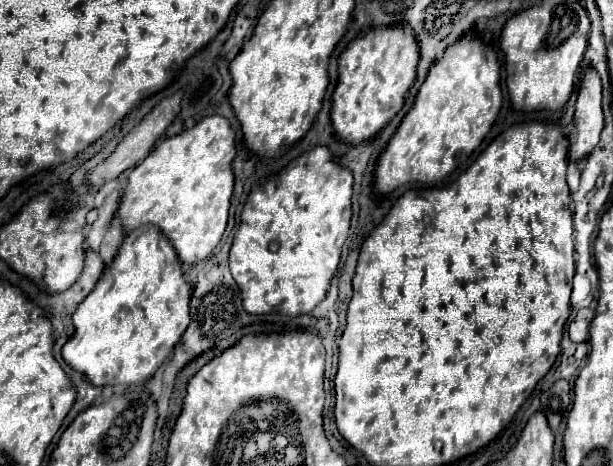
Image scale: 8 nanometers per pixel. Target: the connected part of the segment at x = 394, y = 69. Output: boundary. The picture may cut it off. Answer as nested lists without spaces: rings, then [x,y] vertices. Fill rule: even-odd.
[[[408,26],[370,28],[346,44],[338,56],[338,86],[332,94],[332,128],[350,144],[372,140],[404,106],[404,94],[416,80],[418,42]]]

